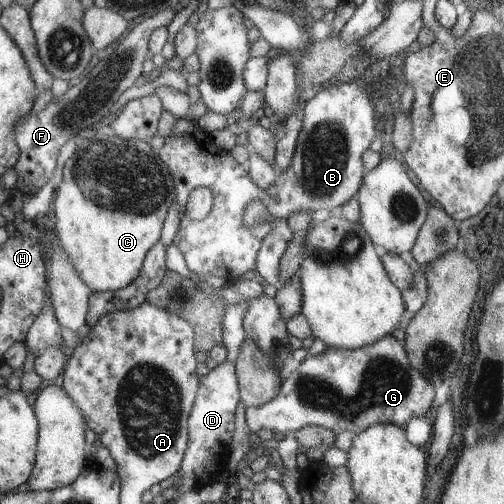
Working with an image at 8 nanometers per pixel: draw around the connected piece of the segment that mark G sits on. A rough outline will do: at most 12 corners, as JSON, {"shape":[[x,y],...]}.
{"shape":[[393,335],[307,356],[251,432],[358,434],[424,417],[432,382]]}

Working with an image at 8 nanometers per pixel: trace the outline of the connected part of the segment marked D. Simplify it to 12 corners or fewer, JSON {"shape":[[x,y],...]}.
{"shape":[[227,303],[226,360],[204,376],[189,414],[179,495],[228,470],[241,402],[235,364],[250,304]]}

